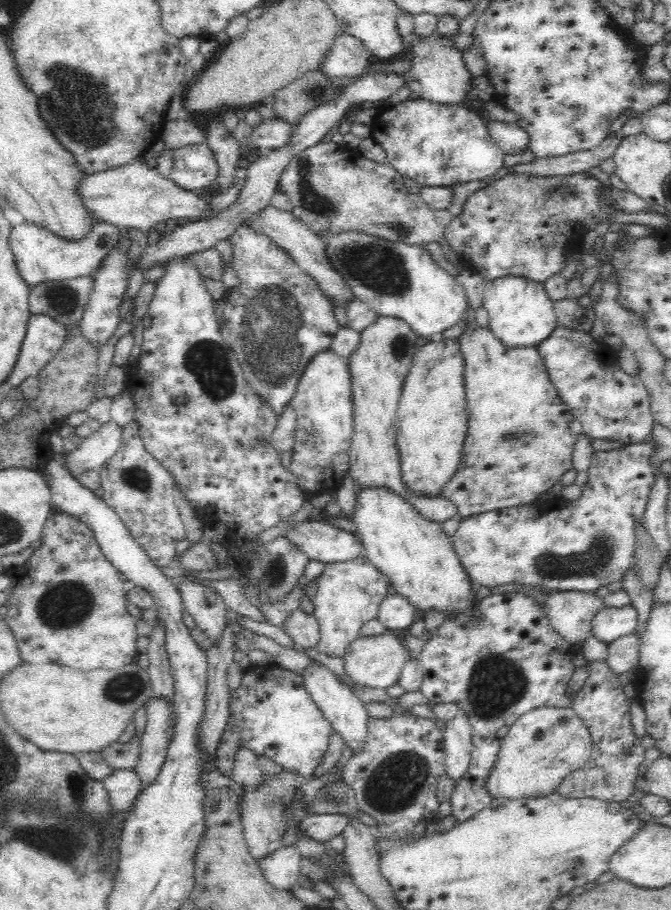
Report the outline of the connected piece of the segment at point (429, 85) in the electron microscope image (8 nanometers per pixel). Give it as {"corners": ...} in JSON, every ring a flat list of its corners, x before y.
{"corners":[[436,33,435,36,432,38,417,38,417,36,413,35,413,39,412,40,412,52,410,52,410,54,412,54,412,68,410,68,409,72,407,72,405,74,405,77,407,78,407,86,409,86,412,90,413,96,416,97,422,97,430,102,434,102,434,103,438,103,438,104,446,104,446,105,464,105,468,102,468,100,470,98,472,98,472,94,471,94,471,80,474,78,474,76,472,76,470,74,470,71,467,69,467,66,465,65,465,62,463,61,463,57,461,54,461,51,458,50,458,48,456,48,456,46,453,44,452,40,448,40,445,38,438,38,436,37]]}

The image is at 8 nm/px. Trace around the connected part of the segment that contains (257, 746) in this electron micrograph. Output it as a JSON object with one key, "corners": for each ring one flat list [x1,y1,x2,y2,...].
{"corners":[[271,663,252,664,242,671,244,677,230,697,231,715,216,750,218,771,230,777,238,746,247,746,256,754,282,766,284,771,298,773,304,779,318,777,315,772,321,765,334,731,306,690,302,675]]}

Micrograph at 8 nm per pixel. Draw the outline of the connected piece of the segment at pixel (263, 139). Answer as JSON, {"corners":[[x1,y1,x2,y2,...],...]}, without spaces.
{"corners":[[277,117,270,122,263,121,252,131,252,144,268,151,278,150,290,142,296,125]]}

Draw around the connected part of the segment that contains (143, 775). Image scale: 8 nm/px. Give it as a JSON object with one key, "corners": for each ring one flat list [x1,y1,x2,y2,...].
{"corners":[[152,698,144,707,146,731,140,739,139,761,133,768,143,787,154,782,162,770,170,740,169,718,173,714,172,704,167,698]]}

